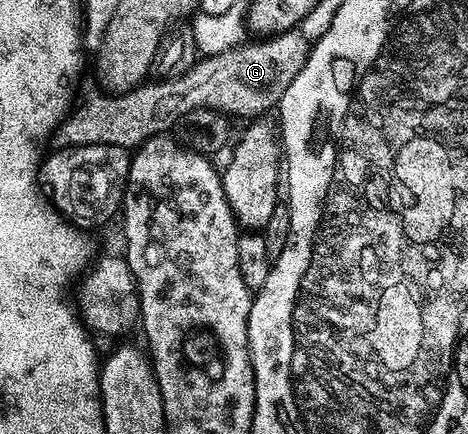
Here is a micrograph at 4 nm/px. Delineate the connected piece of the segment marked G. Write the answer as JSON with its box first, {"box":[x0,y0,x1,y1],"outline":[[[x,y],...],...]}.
{"box":[54,27,311,150],"outline":[[[295,27],[278,35],[265,38],[260,43],[229,48],[226,53],[203,56],[192,68],[181,76],[168,80],[148,81],[134,90],[125,91],[120,95],[103,93],[90,96],[73,108],[68,118],[57,127],[54,141],[59,148],[76,146],[78,144],[112,144],[128,150],[135,149],[155,135],[171,130],[177,120],[194,109],[210,108],[220,114],[233,117],[256,119],[265,115],[270,109],[275,110],[298,73],[305,67],[311,53],[311,40],[301,28]]]}

